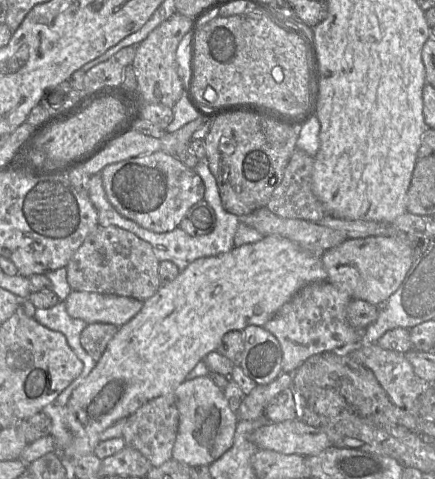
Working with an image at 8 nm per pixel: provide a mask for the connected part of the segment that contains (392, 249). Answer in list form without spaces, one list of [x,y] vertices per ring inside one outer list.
[[[407,234],[397,236],[369,236],[347,239],[326,251],[321,257],[330,283],[345,290],[352,299],[367,301],[372,305],[384,303],[405,280],[413,264],[413,252]]]

